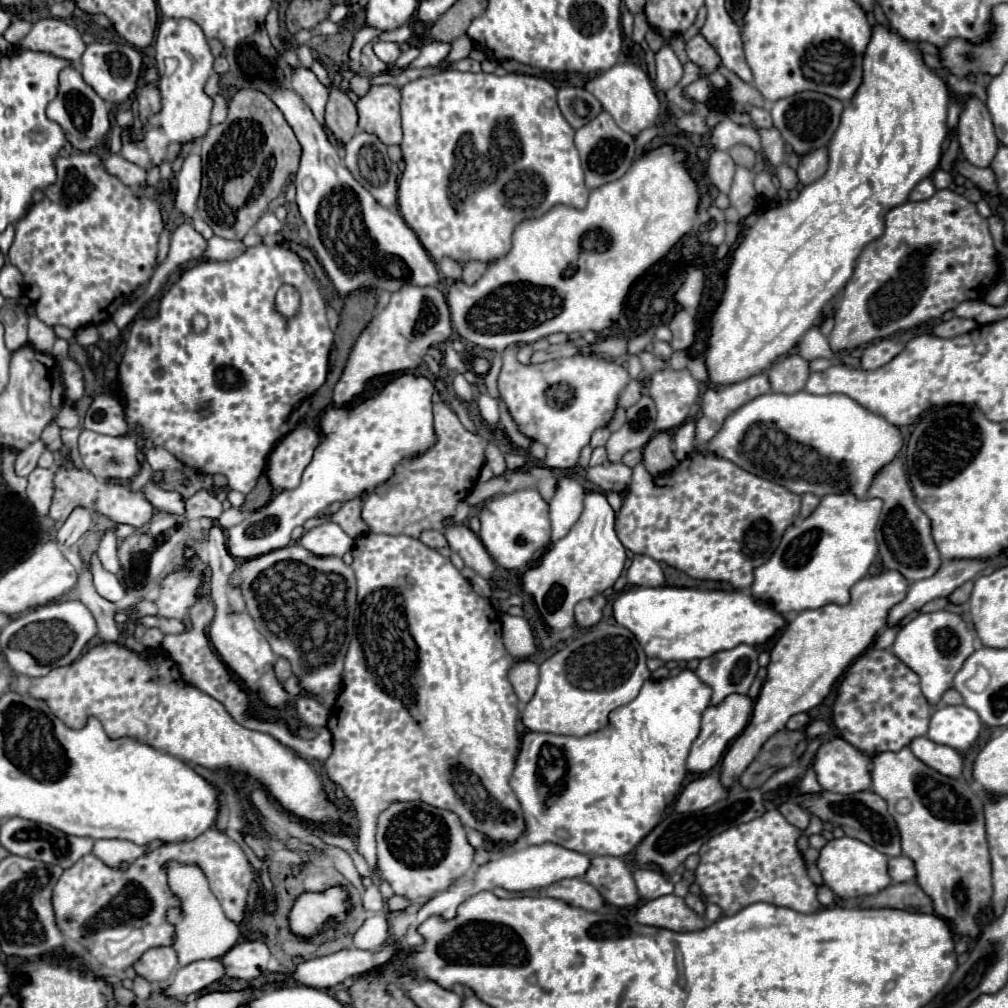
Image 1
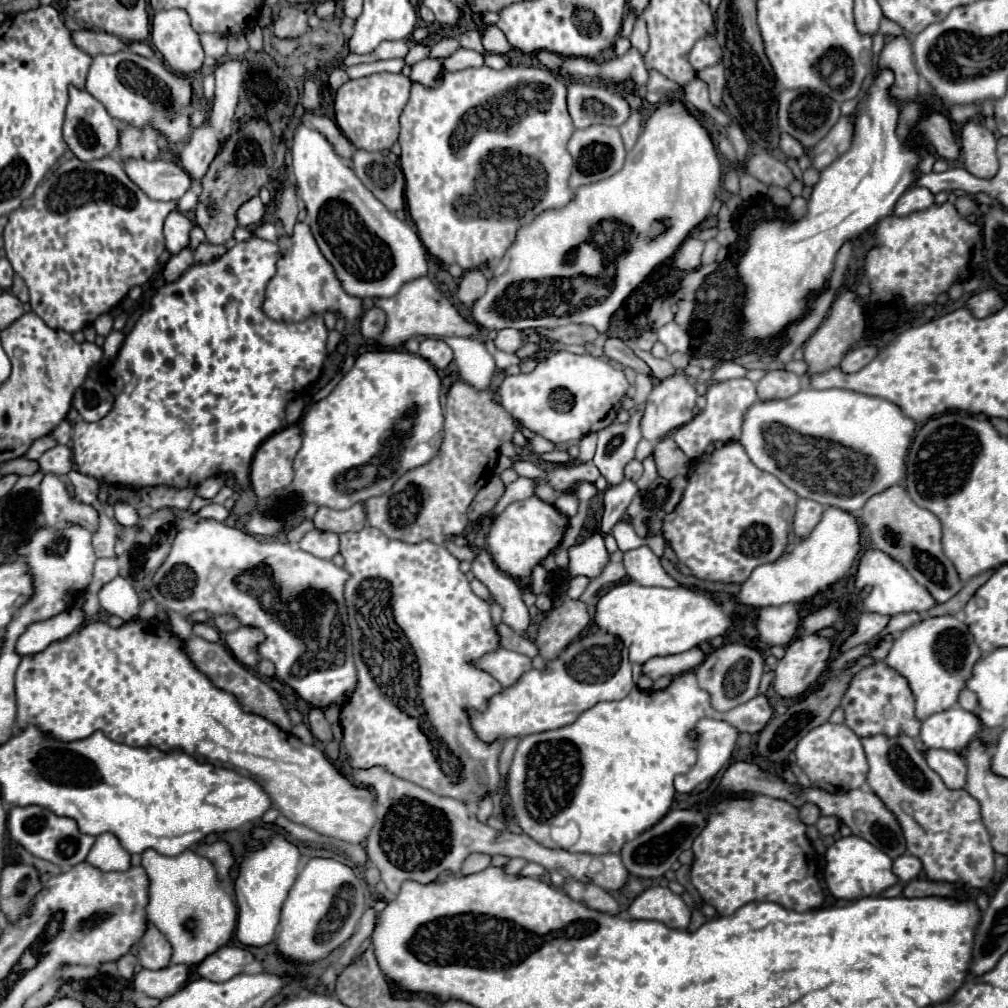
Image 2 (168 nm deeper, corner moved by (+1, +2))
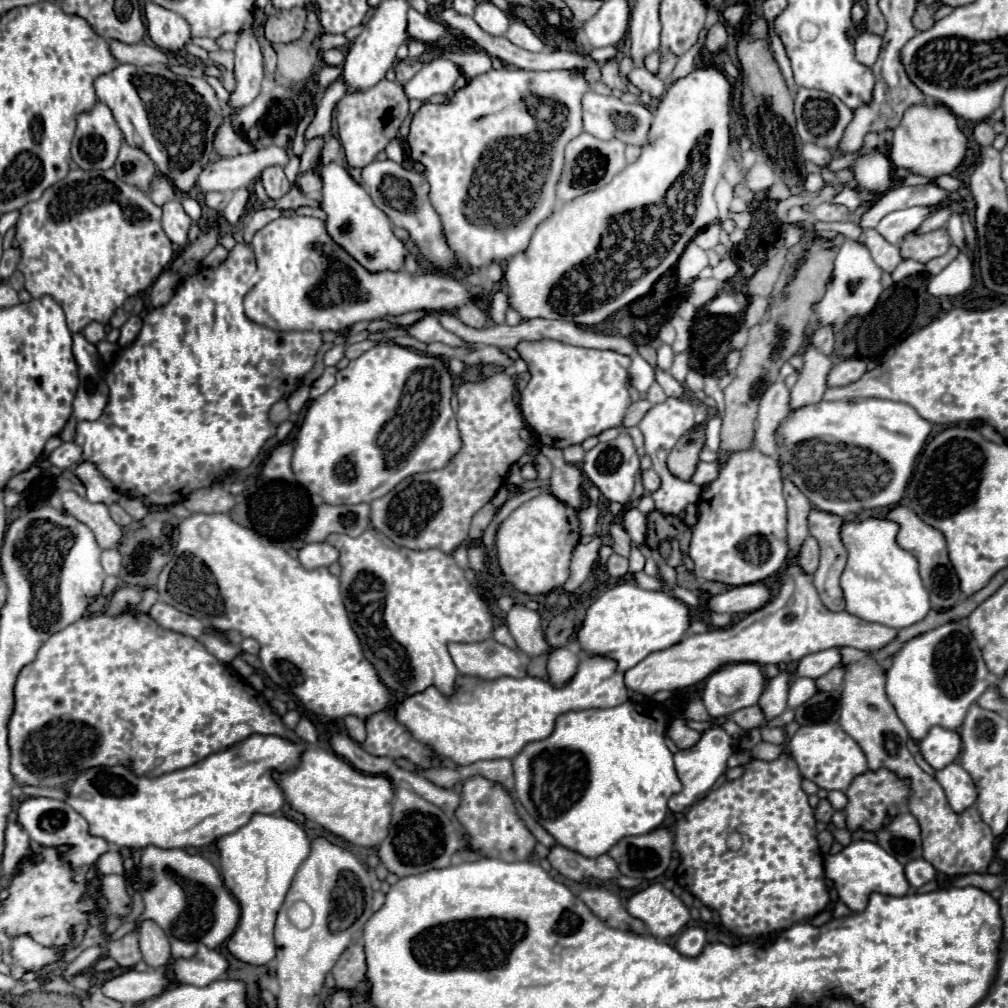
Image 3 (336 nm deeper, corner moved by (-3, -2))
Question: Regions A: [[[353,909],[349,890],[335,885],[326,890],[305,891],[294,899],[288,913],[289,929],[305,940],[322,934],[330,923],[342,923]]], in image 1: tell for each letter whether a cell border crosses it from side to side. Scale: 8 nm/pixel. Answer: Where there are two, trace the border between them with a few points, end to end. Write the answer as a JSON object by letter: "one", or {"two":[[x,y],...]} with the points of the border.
{"A":"one"}

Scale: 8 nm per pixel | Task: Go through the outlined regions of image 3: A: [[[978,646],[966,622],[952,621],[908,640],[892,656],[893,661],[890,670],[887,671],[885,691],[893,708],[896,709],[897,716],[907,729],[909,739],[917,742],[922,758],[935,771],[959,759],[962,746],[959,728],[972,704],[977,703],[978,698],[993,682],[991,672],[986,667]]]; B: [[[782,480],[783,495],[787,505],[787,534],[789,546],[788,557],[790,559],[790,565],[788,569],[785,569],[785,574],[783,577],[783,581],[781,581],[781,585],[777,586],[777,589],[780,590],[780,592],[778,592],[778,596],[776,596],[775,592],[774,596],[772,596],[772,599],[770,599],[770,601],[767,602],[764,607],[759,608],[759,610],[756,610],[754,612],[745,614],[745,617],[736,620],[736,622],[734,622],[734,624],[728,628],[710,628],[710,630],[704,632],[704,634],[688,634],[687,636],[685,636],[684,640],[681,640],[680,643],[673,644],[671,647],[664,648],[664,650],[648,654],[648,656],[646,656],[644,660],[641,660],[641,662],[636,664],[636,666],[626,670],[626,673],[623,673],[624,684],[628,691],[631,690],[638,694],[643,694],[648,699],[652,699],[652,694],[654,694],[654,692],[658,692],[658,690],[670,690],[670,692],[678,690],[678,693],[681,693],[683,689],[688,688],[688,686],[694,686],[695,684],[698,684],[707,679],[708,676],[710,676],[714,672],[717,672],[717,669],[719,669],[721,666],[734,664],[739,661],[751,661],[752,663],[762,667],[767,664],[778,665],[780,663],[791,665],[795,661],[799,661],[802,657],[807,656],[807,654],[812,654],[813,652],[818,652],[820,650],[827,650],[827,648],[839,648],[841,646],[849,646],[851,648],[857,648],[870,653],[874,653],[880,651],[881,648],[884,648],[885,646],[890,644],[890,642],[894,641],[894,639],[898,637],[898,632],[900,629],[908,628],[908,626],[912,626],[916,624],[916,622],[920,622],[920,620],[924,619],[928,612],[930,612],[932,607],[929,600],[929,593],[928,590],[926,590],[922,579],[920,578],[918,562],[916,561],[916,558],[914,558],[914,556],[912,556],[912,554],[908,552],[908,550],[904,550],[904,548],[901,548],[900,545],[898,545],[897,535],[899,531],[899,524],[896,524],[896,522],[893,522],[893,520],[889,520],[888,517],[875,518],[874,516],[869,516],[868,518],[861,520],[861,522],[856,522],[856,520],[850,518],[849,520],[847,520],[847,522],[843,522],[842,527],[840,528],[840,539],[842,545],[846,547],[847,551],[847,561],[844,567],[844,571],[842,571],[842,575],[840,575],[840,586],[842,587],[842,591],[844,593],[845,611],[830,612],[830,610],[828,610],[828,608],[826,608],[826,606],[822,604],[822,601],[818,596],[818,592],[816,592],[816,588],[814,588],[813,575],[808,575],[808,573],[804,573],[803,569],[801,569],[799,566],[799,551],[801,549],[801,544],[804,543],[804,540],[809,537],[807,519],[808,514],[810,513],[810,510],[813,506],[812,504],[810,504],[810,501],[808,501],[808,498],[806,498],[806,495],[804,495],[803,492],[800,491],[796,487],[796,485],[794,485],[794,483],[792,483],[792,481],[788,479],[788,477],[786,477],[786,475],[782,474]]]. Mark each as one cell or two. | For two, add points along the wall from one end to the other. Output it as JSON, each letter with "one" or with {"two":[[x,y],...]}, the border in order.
{"A":{"two":[[958,731],[934,725],[917,743]]},"B":{"two":[[844,611],[864,620],[894,627],[898,631]]}}

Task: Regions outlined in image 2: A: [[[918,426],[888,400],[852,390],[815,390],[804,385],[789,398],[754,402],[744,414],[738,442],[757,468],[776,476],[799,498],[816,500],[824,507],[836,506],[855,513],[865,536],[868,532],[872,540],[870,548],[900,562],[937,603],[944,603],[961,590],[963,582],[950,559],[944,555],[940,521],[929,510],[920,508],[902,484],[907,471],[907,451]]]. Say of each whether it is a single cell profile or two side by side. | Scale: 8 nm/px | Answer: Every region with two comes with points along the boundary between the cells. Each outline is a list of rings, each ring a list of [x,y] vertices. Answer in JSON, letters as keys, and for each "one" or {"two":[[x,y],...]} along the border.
{"A":{"two":[[901,483],[894,483],[876,493],[854,512]]}}

